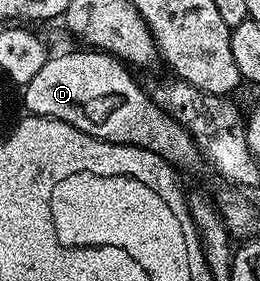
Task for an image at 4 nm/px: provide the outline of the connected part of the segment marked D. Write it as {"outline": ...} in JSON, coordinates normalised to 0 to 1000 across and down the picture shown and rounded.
{"outline":[[[381,174],[319,178],[262,181],[250,196],[204,192],[177,217],[177,231],[162,231],[162,246],[146,246],[146,260],[131,260],[131,274],[115,274],[115,288],[88,299],[92,381],[108,391],[96,399],[112,413],[158,409],[169,423],[219,423],[346,488],[412,509],[488,509],[496,523],[542,523],[554,537],[588,537],[596,552],[623,559],[696,612],[738,609],[777,580],[773,537],[731,488],[731,473],[715,473],[715,459],[700,459],[700,445],[685,445],[669,416],[654,416],[569,342],[546,295],[538,310],[535,288],[488,253],[496,242],[481,214]]]}

